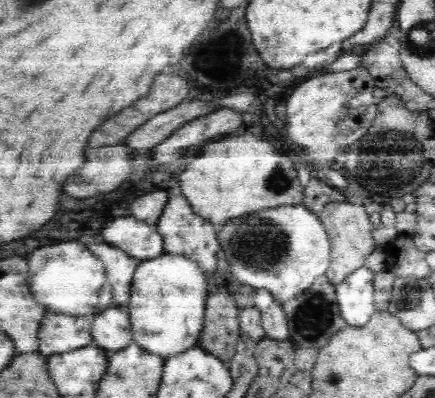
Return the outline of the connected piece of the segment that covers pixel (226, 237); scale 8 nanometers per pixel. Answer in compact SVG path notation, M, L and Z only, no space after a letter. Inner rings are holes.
M304 204L298 205L281 205L275 208L270 208L267 210L253 211L250 214L239 215L238 218L232 218L232 221L223 225L218 232L218 241L220 241L221 250L224 251L230 267L234 269L232 275L236 277L236 280L241 283L241 285L250 285L252 288L256 289L268 289L274 296L274 299L278 303L284 303L290 301L290 299L295 299L298 295L312 286L316 278L320 278L321 275L325 275L328 271L330 260L331 260L331 243L329 240L329 235L326 233L326 228L322 223L322 220L313 211L310 211Z

